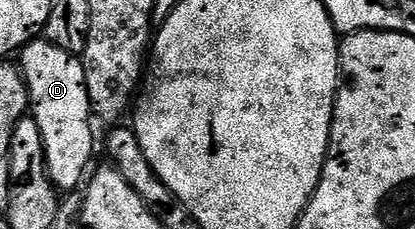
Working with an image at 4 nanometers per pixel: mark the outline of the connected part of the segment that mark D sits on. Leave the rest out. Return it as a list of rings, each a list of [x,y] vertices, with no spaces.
[[[38,37],[21,48],[19,66],[29,90],[31,117],[39,125],[41,143],[45,147],[49,180],[58,192],[78,190],[93,159],[94,120],[91,118],[91,104],[85,84],[84,62],[76,55],[68,55],[48,39]]]

